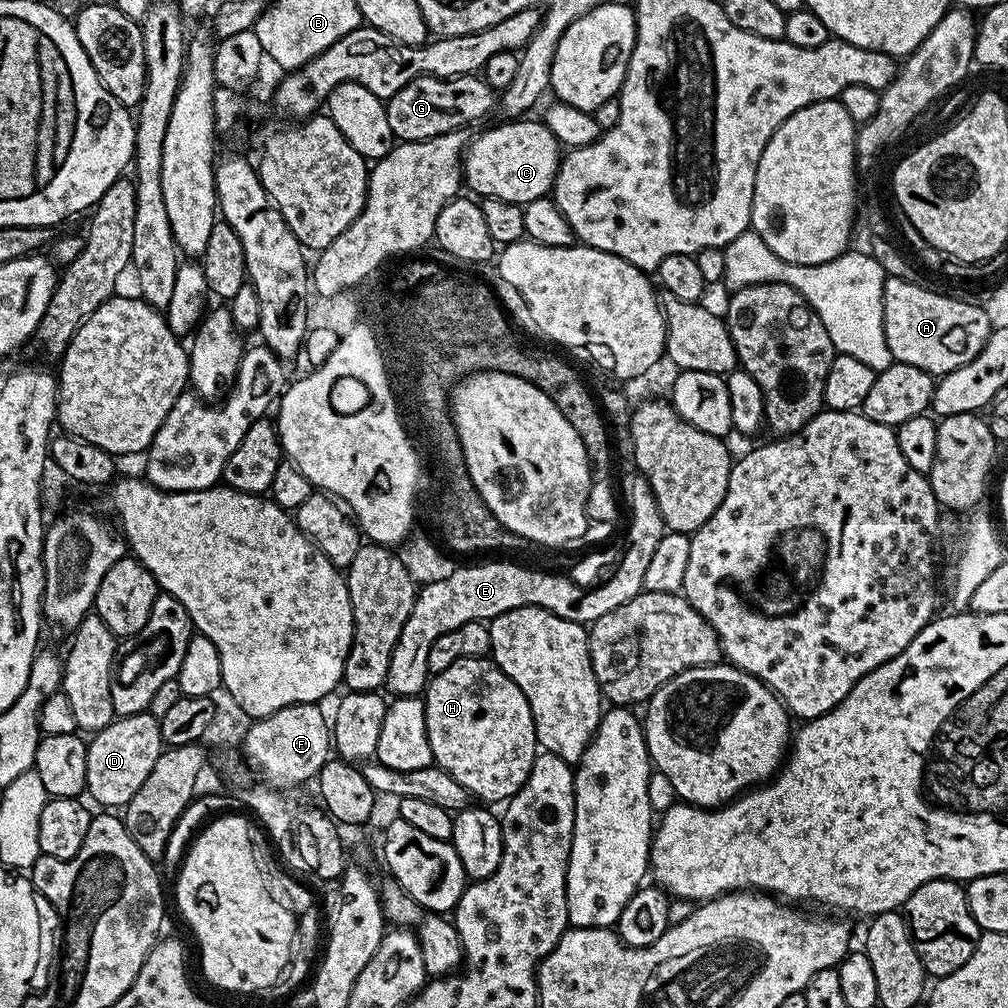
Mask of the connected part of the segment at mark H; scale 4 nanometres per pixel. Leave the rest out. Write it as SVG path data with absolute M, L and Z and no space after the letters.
M462 658L429 679L422 699L435 767L446 770L477 801L511 800L526 782L538 754L526 694L491 659Z

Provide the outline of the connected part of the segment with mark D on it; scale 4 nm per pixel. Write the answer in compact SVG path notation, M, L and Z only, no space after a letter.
M146 711L133 716L113 719L110 726L106 726L88 740L88 757L86 758L87 795L90 794L98 803L105 804L108 807L105 809L123 809L124 805L130 802L130 798L134 798L134 794L138 794L142 782L146 782L146 778L150 778L150 770L154 770L154 762L158 762L158 758L165 747L159 716L154 716L151 712Z

